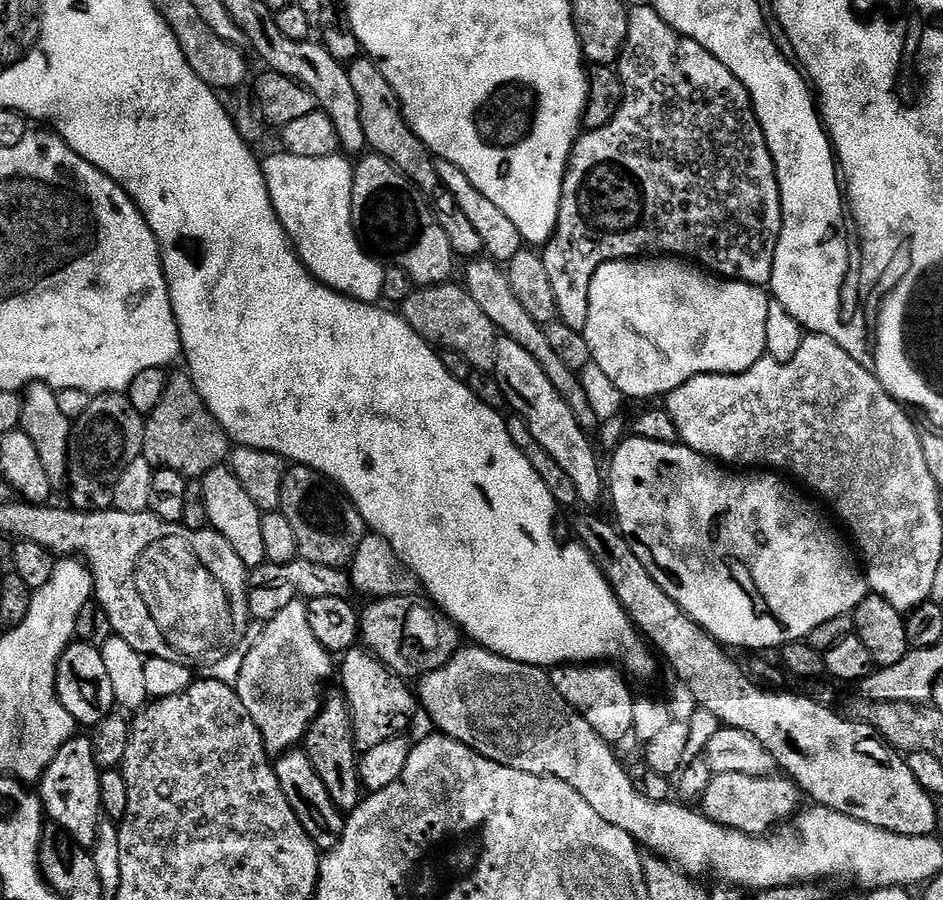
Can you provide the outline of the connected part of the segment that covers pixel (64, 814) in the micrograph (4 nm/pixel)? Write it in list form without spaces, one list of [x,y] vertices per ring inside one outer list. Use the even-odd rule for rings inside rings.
[[[77,734],[58,750],[58,754],[50,762],[44,777],[38,782],[40,800],[48,811],[53,825],[69,832],[72,839],[82,847],[95,849],[96,835],[100,832],[100,774],[94,762],[94,750],[91,739],[86,735]]]

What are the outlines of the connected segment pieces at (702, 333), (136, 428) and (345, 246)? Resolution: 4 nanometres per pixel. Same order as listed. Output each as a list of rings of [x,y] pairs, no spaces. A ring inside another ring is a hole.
[[[680,258],[611,260],[609,264],[601,266],[598,274],[594,274],[594,282],[590,282],[590,318],[586,318],[583,333],[590,346],[592,364],[602,368],[602,373],[614,382],[614,386],[621,391],[625,398],[629,401],[652,400],[655,396],[667,397],[668,393],[678,390],[678,386],[690,382],[690,378],[733,376],[750,370],[750,366],[754,366],[754,362],[758,362],[766,355],[766,318],[773,315],[773,312],[774,308],[770,303],[769,293],[761,285],[747,284],[741,280],[726,280],[695,263],[685,262]]]
[[[100,394],[80,417],[75,417],[72,426],[72,443],[68,450],[68,479],[66,493],[72,501],[71,507],[77,512],[106,512],[112,508],[114,490],[118,486],[118,478],[126,474],[126,466],[130,462],[141,459],[144,451],[144,422],[138,410],[128,401],[124,394]]]
[[[277,150],[262,160],[270,202],[306,270],[327,288],[363,304],[381,303],[385,265],[363,247],[352,221],[354,164],[347,155],[298,158]]]

